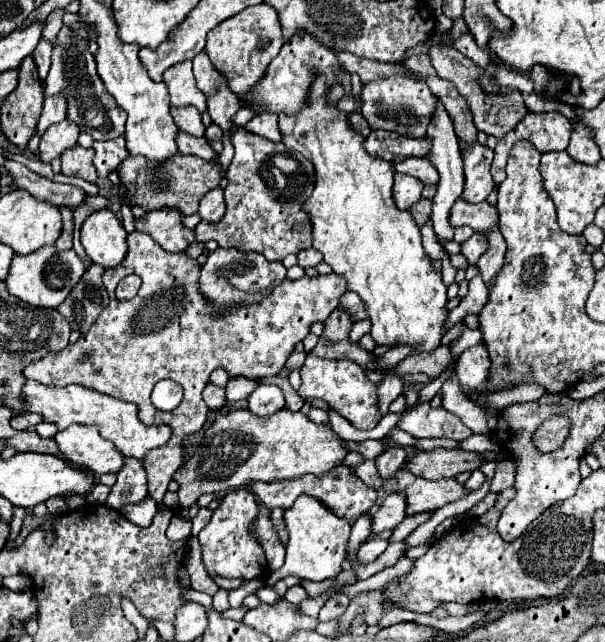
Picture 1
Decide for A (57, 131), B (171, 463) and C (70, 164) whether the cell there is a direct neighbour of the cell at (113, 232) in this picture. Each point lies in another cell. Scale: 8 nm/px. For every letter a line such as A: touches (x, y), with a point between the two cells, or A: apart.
A: apart
B: touches (123, 256)
C: apart

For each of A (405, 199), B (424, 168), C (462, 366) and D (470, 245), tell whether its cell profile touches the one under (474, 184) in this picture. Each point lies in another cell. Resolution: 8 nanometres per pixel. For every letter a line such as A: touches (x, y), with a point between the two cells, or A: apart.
A: apart
B: apart
C: apart
D: apart

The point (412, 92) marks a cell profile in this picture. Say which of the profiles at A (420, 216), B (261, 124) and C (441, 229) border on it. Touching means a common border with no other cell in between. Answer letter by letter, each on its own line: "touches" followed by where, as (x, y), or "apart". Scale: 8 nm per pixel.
A: apart
B: apart
C: touches (428, 123)

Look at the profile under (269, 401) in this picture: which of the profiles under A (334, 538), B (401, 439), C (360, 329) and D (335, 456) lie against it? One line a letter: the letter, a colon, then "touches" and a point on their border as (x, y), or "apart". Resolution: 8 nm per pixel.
A: apart
B: apart
C: apart
D: touches (263, 416)

